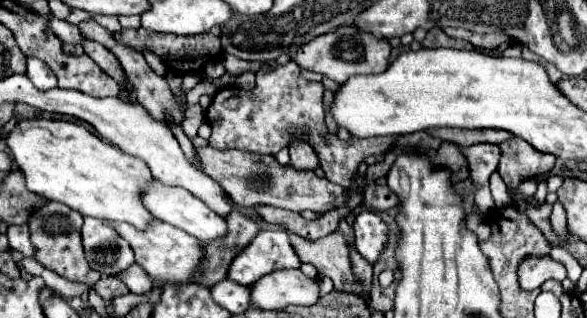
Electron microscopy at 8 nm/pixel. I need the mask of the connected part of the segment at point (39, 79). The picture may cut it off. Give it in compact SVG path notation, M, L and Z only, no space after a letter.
M27 58L27 76L39 90L51 90L57 86L55 74L49 70L49 66L37 58Z

